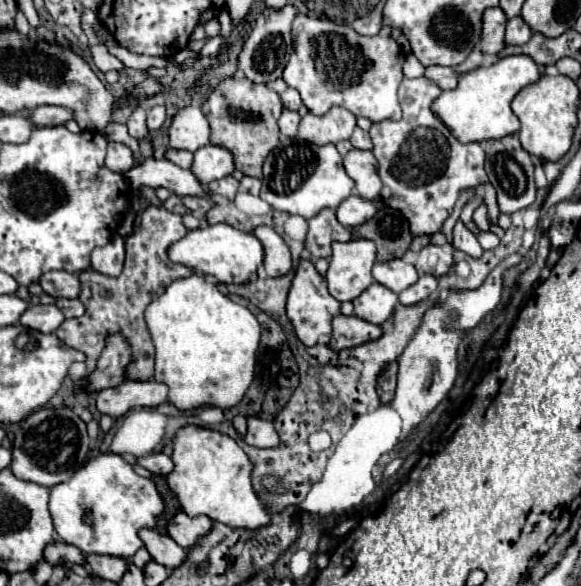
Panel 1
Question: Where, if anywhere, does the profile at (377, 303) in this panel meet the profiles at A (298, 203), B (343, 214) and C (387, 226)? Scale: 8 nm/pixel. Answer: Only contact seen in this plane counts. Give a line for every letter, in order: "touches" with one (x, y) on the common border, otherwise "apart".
A: apart
B: apart
C: apart

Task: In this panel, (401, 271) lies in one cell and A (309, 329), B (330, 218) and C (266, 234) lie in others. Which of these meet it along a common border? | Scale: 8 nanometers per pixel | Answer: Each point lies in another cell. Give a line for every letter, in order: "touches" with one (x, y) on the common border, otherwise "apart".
A: apart
B: apart
C: apart

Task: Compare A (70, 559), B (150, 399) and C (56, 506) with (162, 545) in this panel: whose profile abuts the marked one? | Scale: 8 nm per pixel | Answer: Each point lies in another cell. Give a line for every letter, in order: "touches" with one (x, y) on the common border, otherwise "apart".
A: apart
B: apart
C: touches (139, 533)

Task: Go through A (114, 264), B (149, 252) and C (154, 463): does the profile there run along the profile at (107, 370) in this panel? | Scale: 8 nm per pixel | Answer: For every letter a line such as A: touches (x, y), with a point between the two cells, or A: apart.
A: apart
B: touches (102, 349)
C: apart

